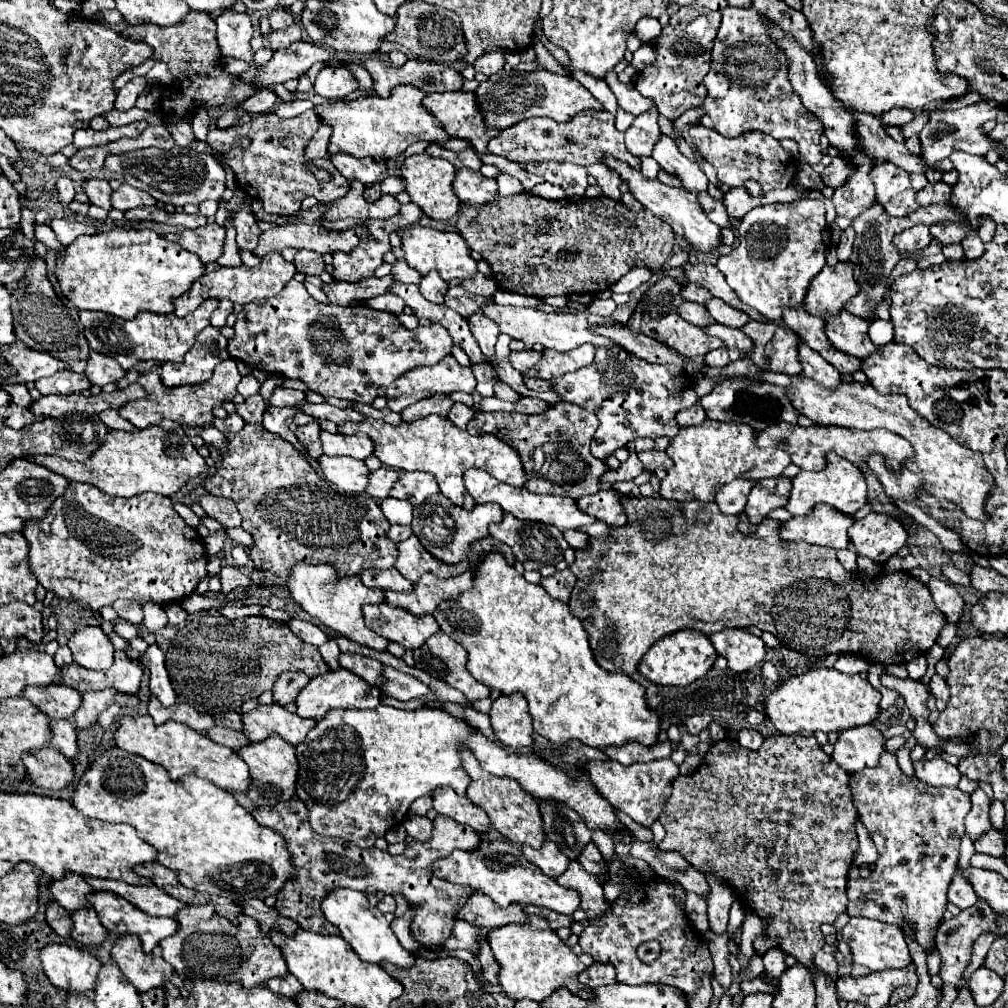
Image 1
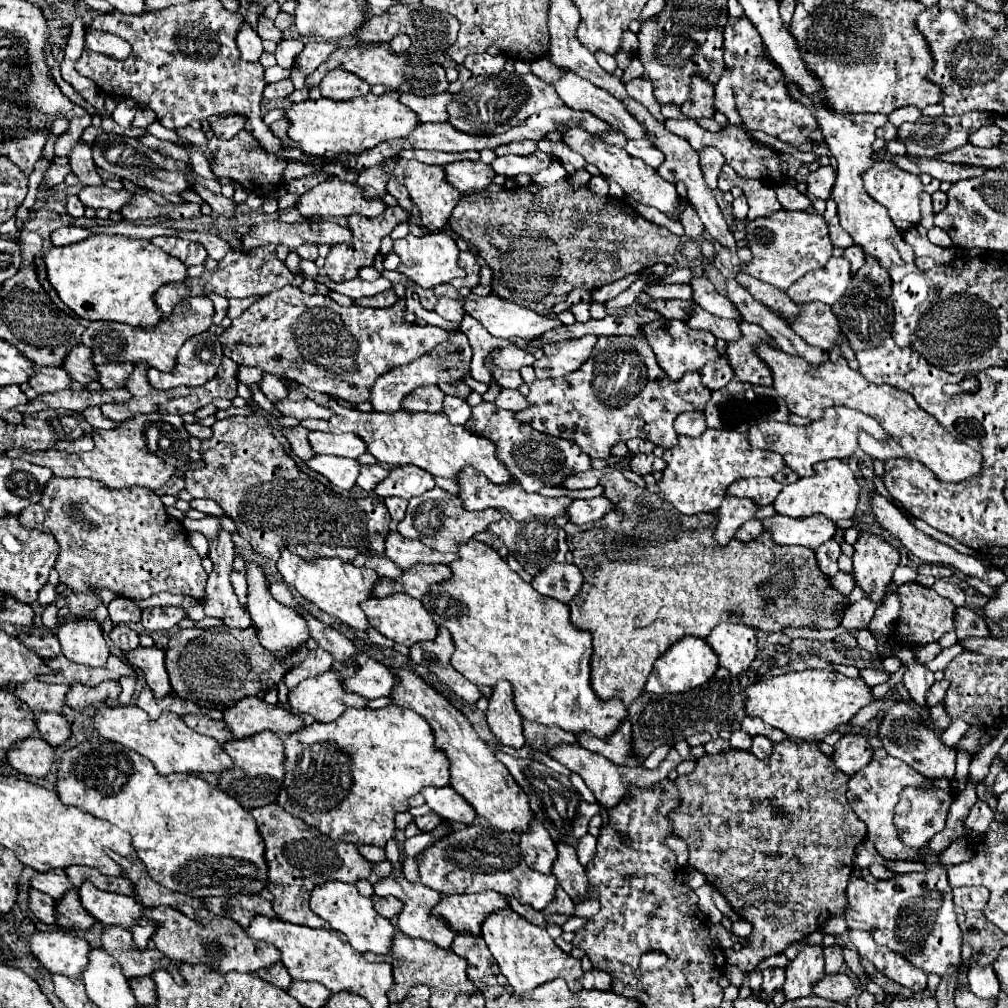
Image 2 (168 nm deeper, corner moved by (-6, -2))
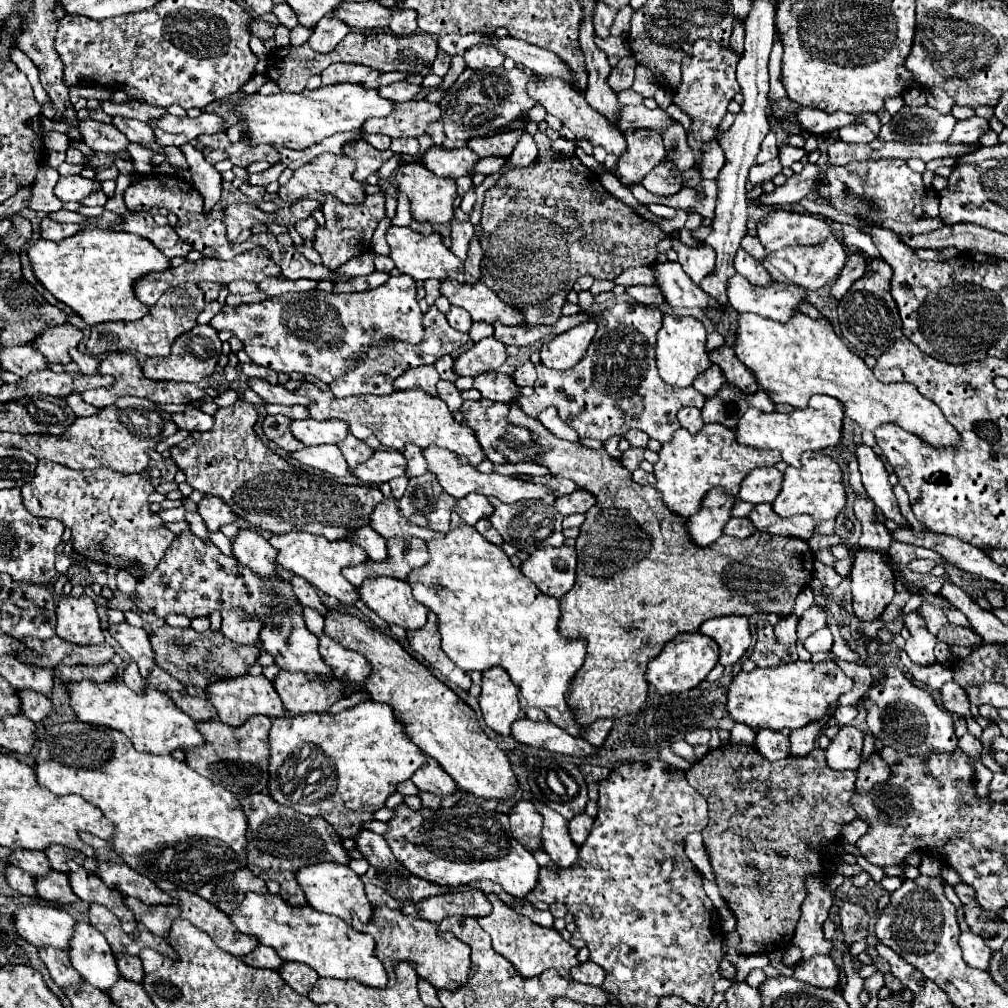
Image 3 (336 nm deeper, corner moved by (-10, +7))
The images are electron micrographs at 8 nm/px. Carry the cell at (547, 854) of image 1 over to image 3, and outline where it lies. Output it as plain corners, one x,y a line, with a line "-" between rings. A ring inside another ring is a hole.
520,801
516,803
510,813
510,827
512,835
534,853
536,849
542,849
542,815
536,811
534,803
530,801

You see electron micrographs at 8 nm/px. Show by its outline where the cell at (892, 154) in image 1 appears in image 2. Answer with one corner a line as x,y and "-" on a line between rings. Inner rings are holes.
918,158
918,166
922,168
922,172
928,172
932,178
938,180
946,180
950,184
964,180
964,178
974,178
978,174
984,174
988,168
980,168
980,166
962,166
962,164
948,164
948,162
940,162
936,158

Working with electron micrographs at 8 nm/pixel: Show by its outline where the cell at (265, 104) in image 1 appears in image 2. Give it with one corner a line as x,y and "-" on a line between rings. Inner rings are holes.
238,114
220,116
220,118
216,118
216,120
210,122
210,132
212,132
216,138
230,140
230,138
234,138
234,136
244,128
244,122
246,122
246,118
242,118
242,116
238,116

